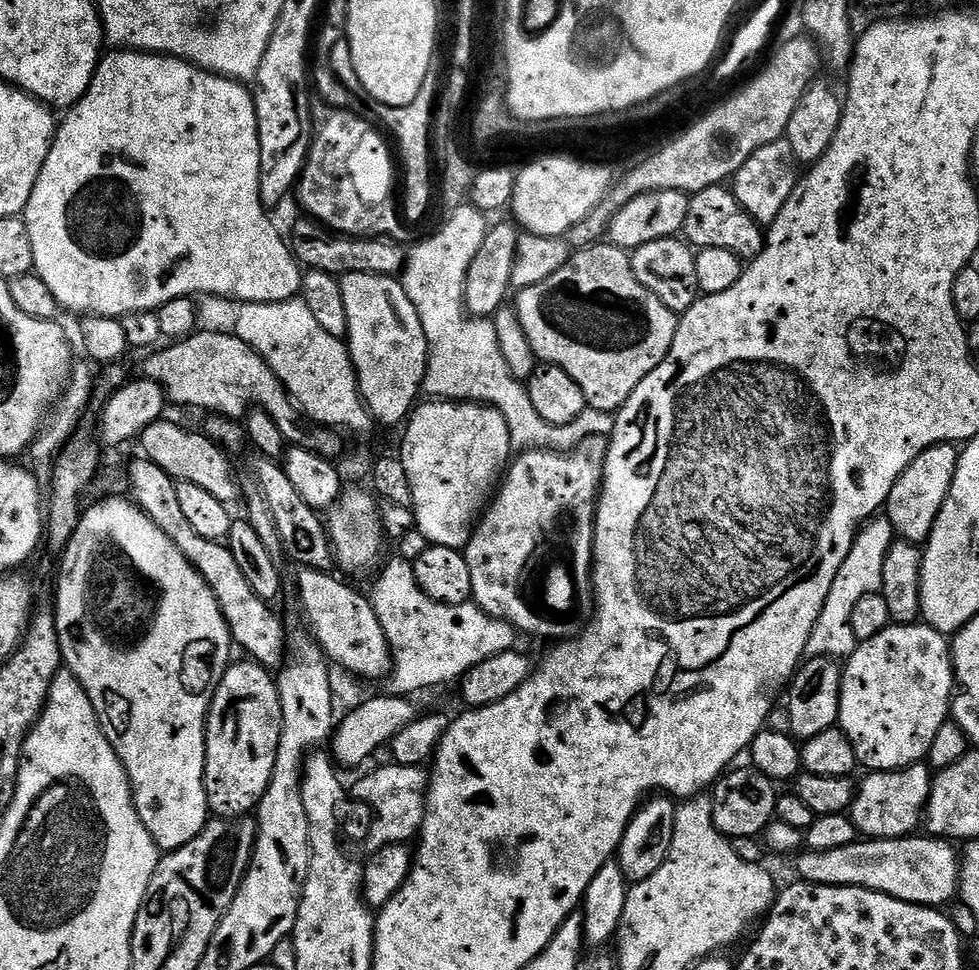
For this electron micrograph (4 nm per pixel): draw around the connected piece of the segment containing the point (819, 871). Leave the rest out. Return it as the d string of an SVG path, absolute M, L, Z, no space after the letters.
M913 834L899 840L864 838L859 842L842 846L840 849L825 852L801 851L795 857L796 868L800 871L799 879L805 884L829 884L839 888L869 888L911 904L945 906L944 904L950 903L952 899L957 899L960 891L961 857L952 849L955 847L947 839L933 838L928 834L920 835Z

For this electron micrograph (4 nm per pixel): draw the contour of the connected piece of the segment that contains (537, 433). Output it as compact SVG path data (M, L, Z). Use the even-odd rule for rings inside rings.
M509 366L504 367L504 372L500 372L500 376L492 376L492 384L484 384L484 388L480 388L480 403L499 409L503 417L506 418L512 448L516 452L533 448L546 448L557 452L571 451L584 442L586 438L611 437L616 425L616 418L613 413L598 411L589 407L571 424L558 426L548 424L534 408L529 389L516 379Z

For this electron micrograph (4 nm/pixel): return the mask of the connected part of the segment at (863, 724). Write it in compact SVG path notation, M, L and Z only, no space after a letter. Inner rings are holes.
M923 622L915 624L893 623L891 626L883 628L877 636L871 636L869 640L859 641L856 649L852 651L852 655L847 657L840 677L840 718L838 727L841 732L846 734L846 738L850 738L850 742L854 746L856 759L863 767L865 764L865 769L874 772L899 772L901 768L909 768L912 764L919 764L927 757L938 730L949 719L956 687L956 674L952 667L952 650L949 637L938 631L937 628L933 628L932 625Z

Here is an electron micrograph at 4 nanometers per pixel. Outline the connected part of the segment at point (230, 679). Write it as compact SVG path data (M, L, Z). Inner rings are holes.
M251 658L229 664L212 697L206 725L204 785L208 810L216 818L239 818L255 813L270 786L284 711L273 673Z

